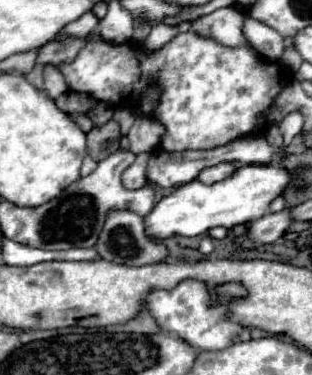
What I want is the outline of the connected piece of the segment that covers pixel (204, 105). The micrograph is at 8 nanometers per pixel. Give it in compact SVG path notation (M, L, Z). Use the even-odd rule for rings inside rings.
M190 32L178 34L156 52L144 52L130 44L110 44L100 36L88 36L86 46L80 50L78 58L70 66L60 66L60 72L64 74L70 90L86 92L96 100L114 104L114 108L120 104L130 110L136 110L140 94L146 90L148 82L158 78L162 84L162 98L154 118L166 126L166 138L160 146L164 150L202 150L202 146L222 146L222 142L230 142L254 132L258 128L258 114L272 104L272 100L288 82L286 68L280 62L264 60L250 48L226 48L210 38L198 38Z

